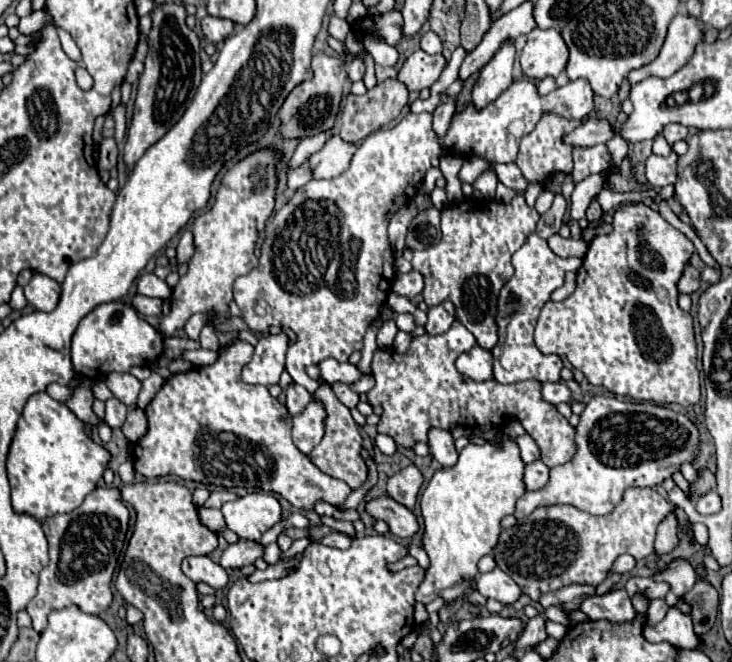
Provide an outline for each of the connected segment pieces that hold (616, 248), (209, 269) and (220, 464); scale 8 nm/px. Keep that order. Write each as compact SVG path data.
M637 202L637 204L623 204L615 210L613 214L613 232L611 234L601 234L595 236L593 242L589 244L589 250L583 258L581 268L577 270L577 288L571 296L567 296L563 302L547 302L543 306L543 312L537 320L535 326L535 344L539 346L539 350L543 354L559 354L565 356L573 368L581 370L585 374L585 378L595 384L595 386L603 386L609 392L617 394L617 396L627 396L633 398L637 402L655 402L655 404L681 404L681 406L691 406L699 402L701 396L701 386L699 386L699 370L695 368L695 360L697 360L697 344L695 344L695 334L693 334L693 318L689 312L681 310L677 306L677 280L683 272L683 268L689 264L689 256L695 252L691 240L681 234L677 228L673 228L657 210L653 210L651 206Z
M273 146L255 150L243 160L239 160L221 178L213 208L209 208L207 212L199 214L193 220L191 232L193 232L195 254L189 260L187 274L173 288L171 312L161 318L159 330L165 338L171 336L177 328L183 328L189 316L195 312L209 314L211 310L219 310L221 312L219 320L229 318L227 308L233 298L235 278L251 272L257 266L255 244L259 232L265 229L275 206L279 162L281 162L281 152Z
M235 338L219 354L217 362L211 366L193 368L189 372L173 374L159 388L155 398L147 404L145 416L149 420L147 434L133 448L133 466L145 478L163 478L177 476L181 480L199 482L205 486L221 488L245 488L245 490L263 490L281 494L295 508L307 512L313 510L315 502L325 500L335 506L345 504L351 494L351 488L321 472L307 454L303 454L291 438L293 420L287 414L285 404L269 394L265 386L251 386L241 380L241 368L251 360L253 346L245 340Z

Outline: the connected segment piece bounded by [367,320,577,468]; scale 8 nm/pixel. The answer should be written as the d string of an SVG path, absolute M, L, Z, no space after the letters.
M455 320L453 326L441 336L423 334L413 338L407 354L399 354L395 350L375 352L371 362L371 376L375 378L375 386L367 392L367 398L371 406L383 408L377 432L391 436L397 446L411 450L417 442L427 442L427 432L431 428L499 428L501 424L507 426L509 422L517 420L539 444L545 466L553 468L567 464L577 450L575 428L557 412L553 404L543 400L541 382L525 380L517 384L499 384L497 380L469 380L455 368L455 360L473 346L475 336Z

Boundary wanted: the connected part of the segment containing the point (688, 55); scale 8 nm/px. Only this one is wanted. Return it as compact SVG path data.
M685 12L677 14L669 24L669 32L659 56L651 64L631 72L629 82L635 84L649 76L659 78L673 76L677 70L681 70L685 64L691 62L697 44L703 42L703 28L705 24L699 18Z

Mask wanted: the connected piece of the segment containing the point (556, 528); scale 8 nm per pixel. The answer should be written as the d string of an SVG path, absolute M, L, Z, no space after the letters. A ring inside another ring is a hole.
M629 488L619 502L619 506L607 514L607 516L593 516L587 512L579 512L575 506L547 506L537 508L533 514L517 520L513 528L507 528L501 532L499 542L493 550L497 566L507 572L527 594L531 600L539 600L543 594L559 590L563 586L569 586L573 582L585 582L591 586L597 586L605 580L613 560L619 554L631 554L637 560L647 558L653 554L653 540L657 526L673 512L673 506L657 494L653 488Z

